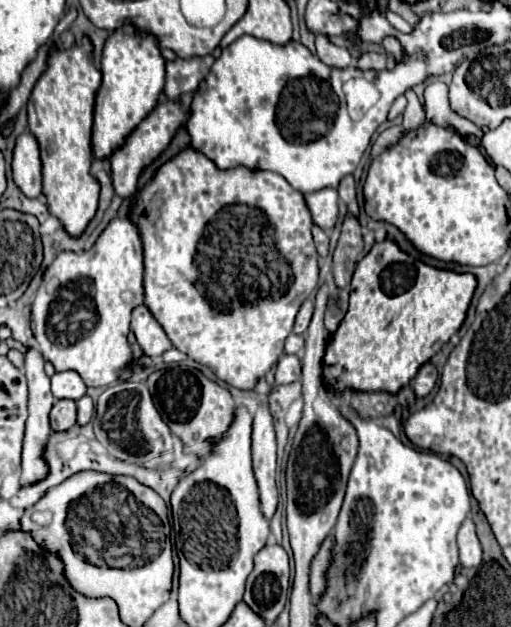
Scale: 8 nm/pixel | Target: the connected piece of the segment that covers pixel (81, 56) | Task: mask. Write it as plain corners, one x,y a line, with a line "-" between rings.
83,37
69,49
59,49
57,45
51,47
47,57
47,69
35,83
31,97
29,97
29,131
37,137
41,147
41,161
43,161
43,195
47,197
49,211
59,217
65,231
73,237
81,235
87,223
93,219
99,201
99,183
91,177
91,125
93,125
93,103
95,93
101,85
101,71
91,61
93,45
89,37

